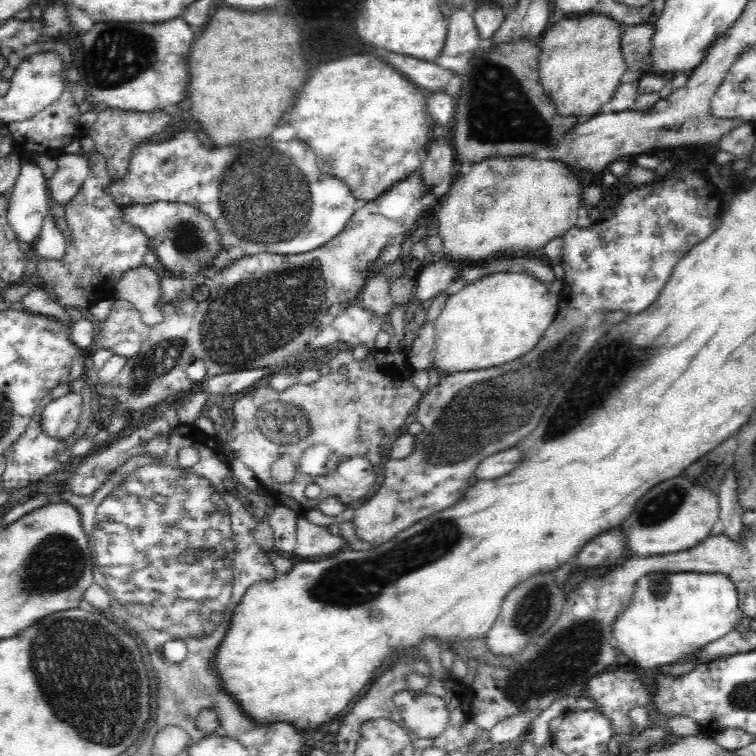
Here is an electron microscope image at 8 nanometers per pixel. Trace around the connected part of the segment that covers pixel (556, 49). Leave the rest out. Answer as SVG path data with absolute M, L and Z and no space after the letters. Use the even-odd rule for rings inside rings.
M586 11L576 16L564 16L541 37L537 44L541 51L540 84L560 115L598 114L598 110L614 96L620 83L629 77L622 54L622 26L606 13Z

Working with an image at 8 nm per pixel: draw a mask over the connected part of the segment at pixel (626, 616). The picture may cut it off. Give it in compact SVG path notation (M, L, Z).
M650 572L636 583L628 606L614 620L612 639L636 666L648 670L686 659L686 655L736 629L740 616L737 588L730 577L720 572Z

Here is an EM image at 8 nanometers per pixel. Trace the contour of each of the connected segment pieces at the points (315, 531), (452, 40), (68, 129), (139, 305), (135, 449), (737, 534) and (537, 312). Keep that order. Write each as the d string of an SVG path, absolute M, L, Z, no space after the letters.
M298 515L296 520L297 545L294 554L298 556L322 556L332 554L346 546L348 542L341 535L331 536L326 528L311 524L306 516Z
M456 10L446 20L447 35L445 38L442 55L447 57L458 57L464 54L474 55L478 50L478 36L472 12L469 10Z
M64 78L64 90L59 102L48 106L48 108L36 114L34 118L30 118L30 120L6 124L13 142L13 151L21 161L32 161L32 156L35 156L35 158L48 156L48 158L57 159L65 154L65 143L79 140L83 134L78 122L81 114L78 110L79 106L76 105L76 102L74 103L72 98L72 86L73 82Z
M143 265L124 272L113 286L112 298L131 302L140 311L143 323L150 328L162 322L159 278L151 268Z
M174 406L167 408L167 410L160 416L155 416L152 422L146 423L146 426L140 428L131 435L114 442L102 454L91 456L87 461L77 469L76 474L67 479L64 488L70 489L78 496L92 496L96 490L102 488L102 484L108 480L108 476L116 470L116 468L123 466L131 460L134 456L145 456L147 461L160 463L168 452L167 438L170 432L176 426L180 426Z
M732 472L722 480L717 492L719 514L719 532L732 542L740 542L745 533L742 516L745 512L736 500L735 476Z
M510 270L492 273L471 283L474 288L468 290L468 283L462 290L454 293L435 320L434 372L446 370L446 373L455 373L492 368L514 360L534 348L538 338L550 326L554 312L558 310L556 302L546 302L550 302L550 298L559 298L559 294L546 296L546 284L527 272Z

